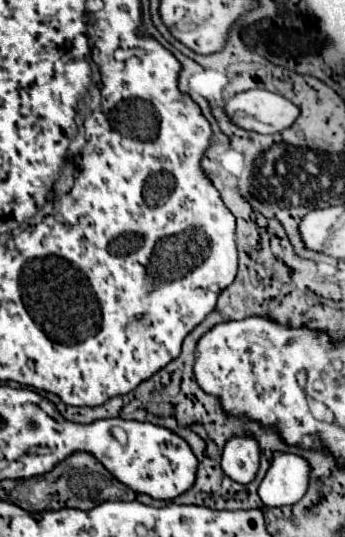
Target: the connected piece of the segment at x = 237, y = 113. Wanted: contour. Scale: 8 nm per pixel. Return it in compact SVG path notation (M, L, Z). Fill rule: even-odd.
M264 89L238 93L228 99L224 107L238 127L252 129L256 133L278 133L292 127L294 119L298 119L298 107L294 103Z

